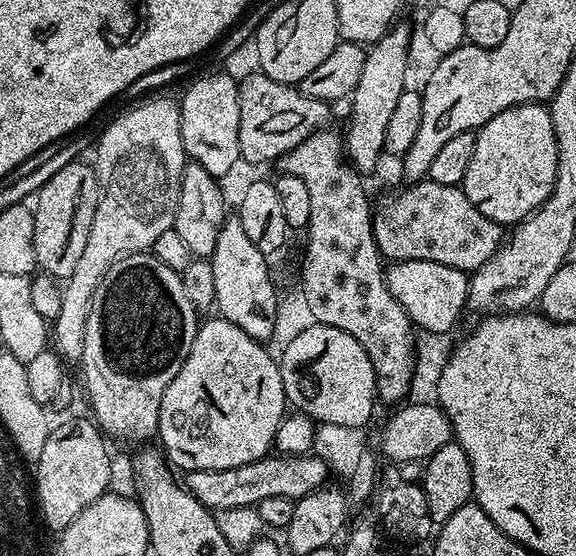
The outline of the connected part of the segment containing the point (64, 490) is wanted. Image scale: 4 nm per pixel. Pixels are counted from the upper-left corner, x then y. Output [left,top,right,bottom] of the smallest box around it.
[35,417,113,530]

